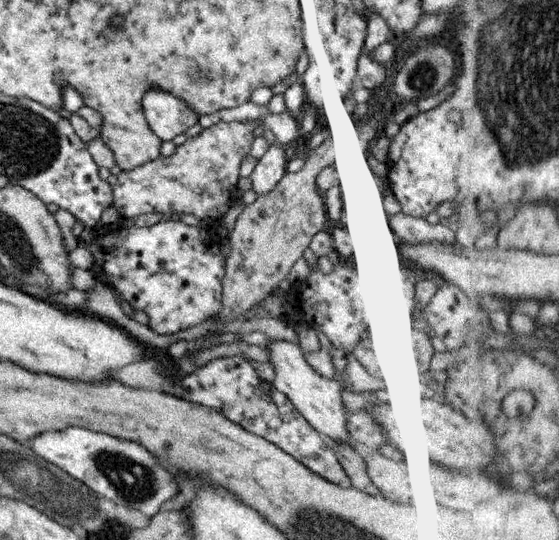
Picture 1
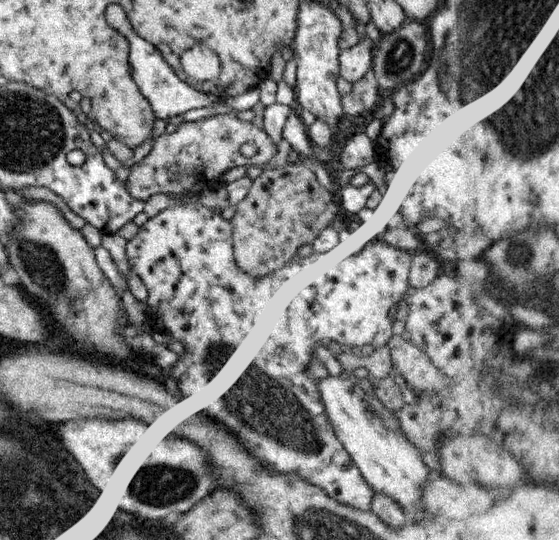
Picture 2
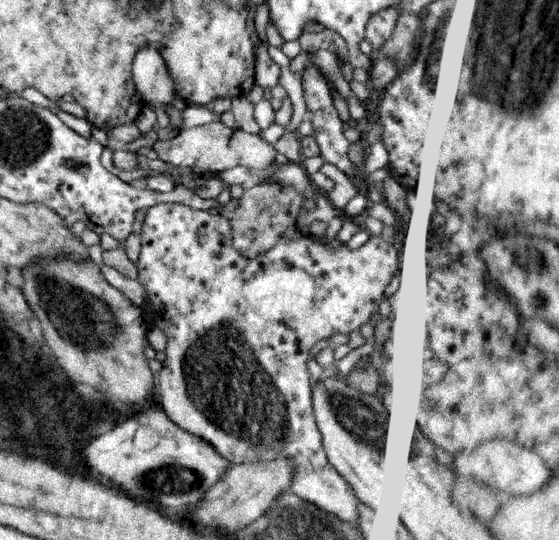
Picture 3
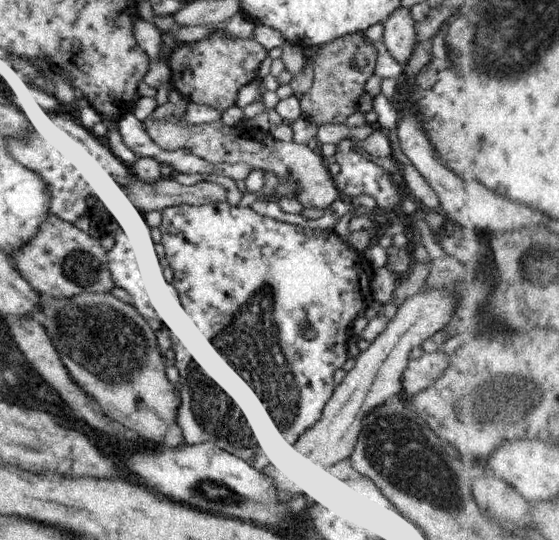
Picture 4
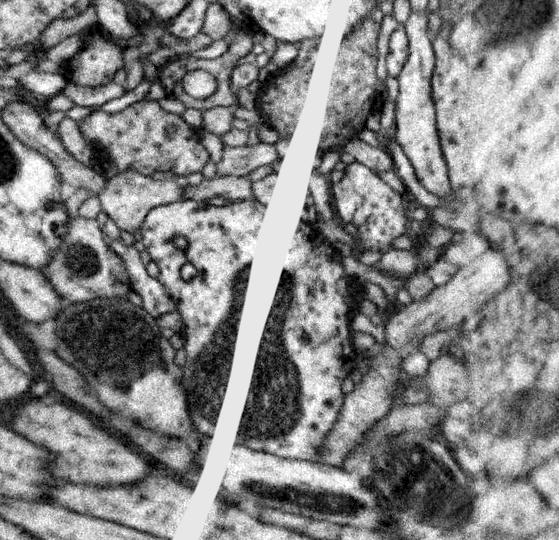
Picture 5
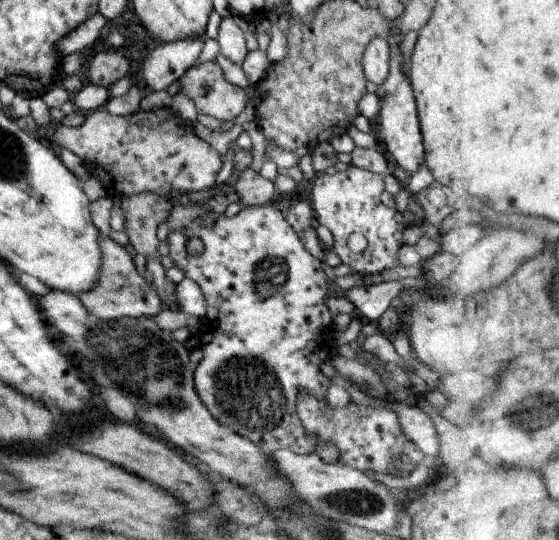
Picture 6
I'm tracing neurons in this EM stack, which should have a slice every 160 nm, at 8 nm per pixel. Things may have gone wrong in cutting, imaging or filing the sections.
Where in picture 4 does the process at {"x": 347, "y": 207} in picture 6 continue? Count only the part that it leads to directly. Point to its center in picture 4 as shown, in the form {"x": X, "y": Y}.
{"x": 359, "y": 178}

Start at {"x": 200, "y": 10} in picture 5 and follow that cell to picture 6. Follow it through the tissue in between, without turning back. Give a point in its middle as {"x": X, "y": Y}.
{"x": 162, "y": 67}

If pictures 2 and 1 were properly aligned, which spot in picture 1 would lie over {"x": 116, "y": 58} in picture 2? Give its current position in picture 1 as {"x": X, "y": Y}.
{"x": 112, "y": 71}

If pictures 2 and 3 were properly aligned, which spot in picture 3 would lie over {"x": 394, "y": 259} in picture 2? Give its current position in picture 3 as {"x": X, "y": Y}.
{"x": 380, "y": 253}

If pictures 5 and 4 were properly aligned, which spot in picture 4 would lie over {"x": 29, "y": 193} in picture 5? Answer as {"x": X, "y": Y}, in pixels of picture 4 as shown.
{"x": 30, "y": 203}

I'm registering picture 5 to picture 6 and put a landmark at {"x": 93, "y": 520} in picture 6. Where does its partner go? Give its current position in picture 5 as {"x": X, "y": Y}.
{"x": 70, "y": 512}

